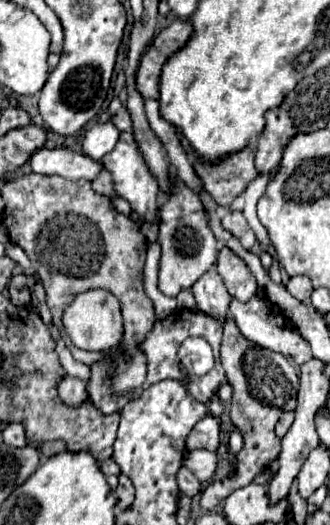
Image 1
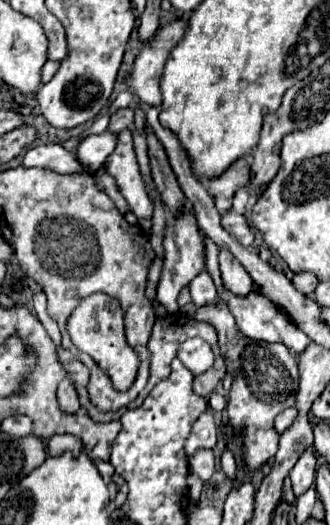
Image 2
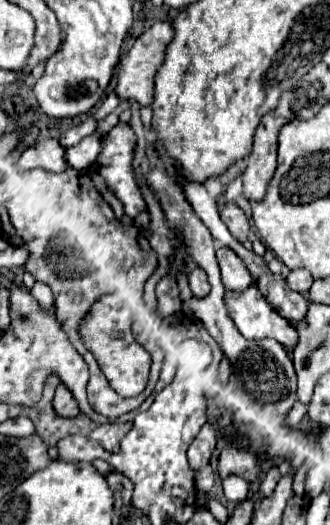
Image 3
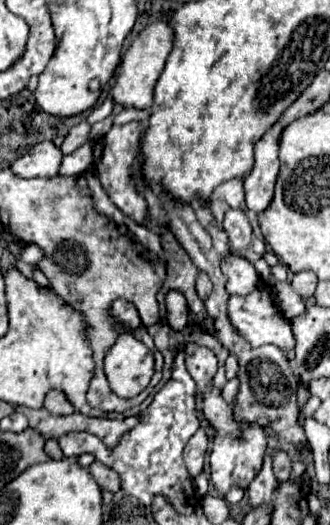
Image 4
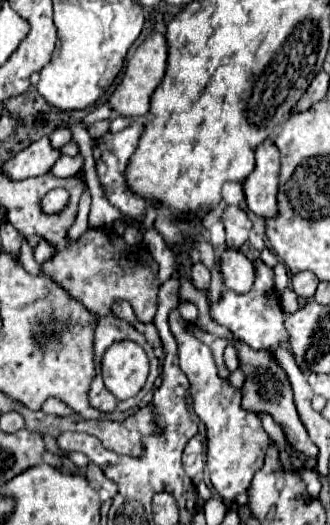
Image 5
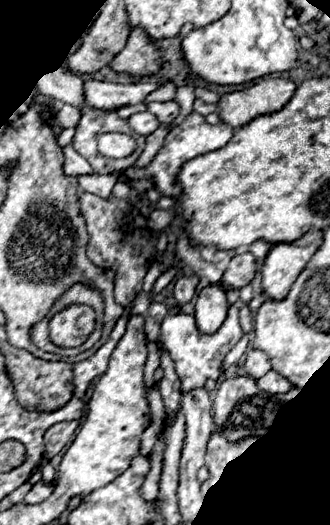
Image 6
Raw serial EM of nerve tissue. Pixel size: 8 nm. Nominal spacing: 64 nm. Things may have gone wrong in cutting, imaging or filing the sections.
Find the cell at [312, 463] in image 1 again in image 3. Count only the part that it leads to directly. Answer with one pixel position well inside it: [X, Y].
[315, 479]

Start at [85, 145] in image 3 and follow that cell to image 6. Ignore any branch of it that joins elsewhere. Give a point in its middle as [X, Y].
[143, 123]

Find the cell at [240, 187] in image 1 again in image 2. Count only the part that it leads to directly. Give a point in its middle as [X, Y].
[238, 174]

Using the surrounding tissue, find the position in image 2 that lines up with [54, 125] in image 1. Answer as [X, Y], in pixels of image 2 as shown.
[53, 125]

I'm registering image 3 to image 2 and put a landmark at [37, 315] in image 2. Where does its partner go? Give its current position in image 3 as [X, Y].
[39, 317]

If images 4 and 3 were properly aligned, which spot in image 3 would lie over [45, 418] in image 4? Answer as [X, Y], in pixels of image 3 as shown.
[48, 421]

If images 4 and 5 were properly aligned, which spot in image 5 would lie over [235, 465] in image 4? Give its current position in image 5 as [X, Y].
[235, 463]

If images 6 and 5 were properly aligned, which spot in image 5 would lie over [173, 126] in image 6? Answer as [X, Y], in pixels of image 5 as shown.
[87, 157]

